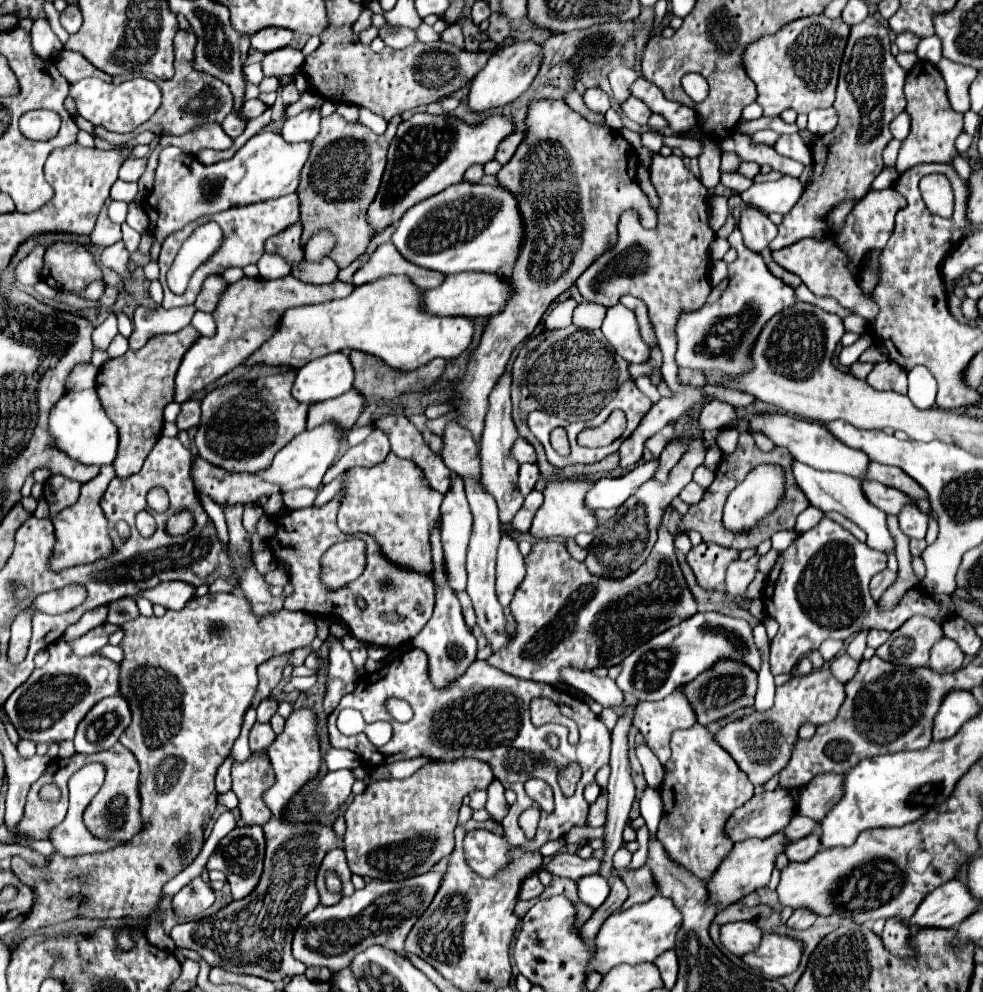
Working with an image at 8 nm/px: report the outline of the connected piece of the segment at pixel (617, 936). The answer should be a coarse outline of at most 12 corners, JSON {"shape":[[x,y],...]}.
{"shape":[[655,896],[601,926],[591,968],[653,962],[681,912]]}

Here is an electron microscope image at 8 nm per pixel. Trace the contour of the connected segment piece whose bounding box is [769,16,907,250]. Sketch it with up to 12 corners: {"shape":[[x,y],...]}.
{"shape":[[885,24],[851,26],[837,130],[814,136],[815,176],[771,250],[823,240],[865,198],[905,110]]}

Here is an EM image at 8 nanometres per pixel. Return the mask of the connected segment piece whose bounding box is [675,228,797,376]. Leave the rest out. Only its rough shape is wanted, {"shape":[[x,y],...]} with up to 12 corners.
{"shape":[[738,228],[737,260],[677,318],[679,368],[741,376],[765,324],[797,302]]}

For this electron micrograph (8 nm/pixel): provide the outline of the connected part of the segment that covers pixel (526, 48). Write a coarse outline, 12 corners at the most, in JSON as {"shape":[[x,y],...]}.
{"shape":[[523,40],[491,56],[467,98],[475,112],[509,104],[531,86],[543,48]]}

